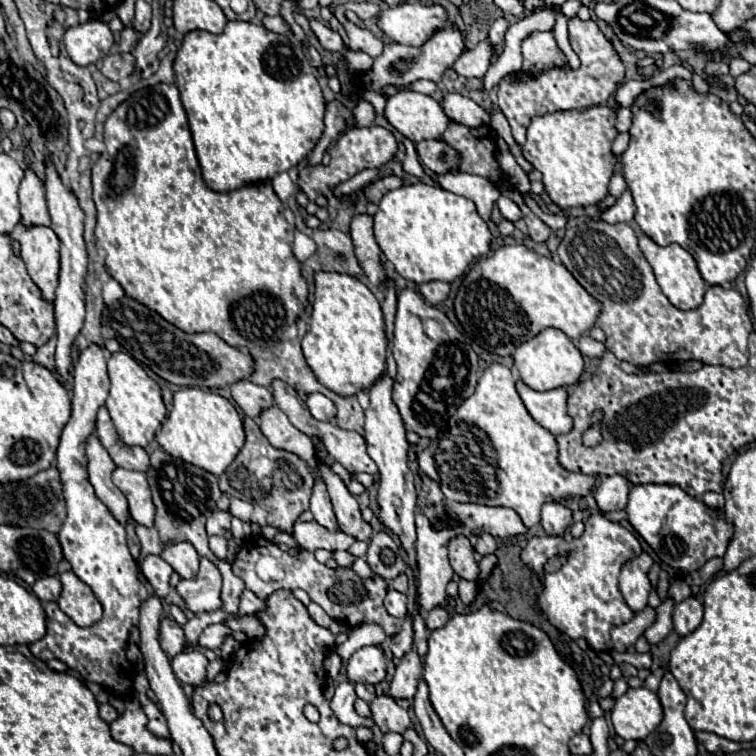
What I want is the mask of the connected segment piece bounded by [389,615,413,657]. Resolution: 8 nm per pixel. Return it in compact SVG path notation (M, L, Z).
M407 615L405 621L403 621L403 627L401 627L401 633L397 633L397 637L391 639L389 647L391 647L395 657L403 657L413 645L413 625L411 625L411 621L413 621L411 615Z

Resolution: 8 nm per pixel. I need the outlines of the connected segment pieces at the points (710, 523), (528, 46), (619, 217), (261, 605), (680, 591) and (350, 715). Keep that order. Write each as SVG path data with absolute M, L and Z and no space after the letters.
M633 485L625 511L629 523L655 549L659 559L685 575L713 557L723 557L733 535L733 527L725 521L723 511L709 509L677 485Z
M551 31L547 33L531 33L523 41L523 67L519 75L543 73L551 67L569 67L565 55L555 43Z
M625 191L613 207L605 209L601 213L601 219L605 223L633 223L633 197L629 197L629 191Z
M245 589L239 597L239 611L237 611L237 619L241 619L247 613L261 613L265 609L265 601L259 599L253 591Z
M679 579L669 587L669 595L675 599L675 603L679 603L679 601L683 601L683 599L687 599L691 595L691 589L683 579Z
M349 681L345 683L339 683L337 689L335 689L335 695L331 699L331 709L335 713L335 717L345 723L345 725L351 725L351 727L359 727L359 725L367 725L367 727L373 727L373 721L371 719L365 719L361 715L357 715L357 711L353 709L353 703L355 703L357 695L355 695L355 689Z

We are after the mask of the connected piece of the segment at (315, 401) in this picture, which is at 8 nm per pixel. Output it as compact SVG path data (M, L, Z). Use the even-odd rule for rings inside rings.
M311 393L305 403L307 403L311 415L313 415L315 419L319 419L319 421L331 421L331 419L337 415L337 409L335 409L333 401L327 399L327 397L321 395L321 393Z

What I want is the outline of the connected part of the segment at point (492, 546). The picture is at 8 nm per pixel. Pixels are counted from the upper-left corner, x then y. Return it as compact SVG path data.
M481 533L477 537L477 545L475 545L475 551L477 553L489 555L489 553L495 553L495 549L497 549L497 543L495 543L495 539L489 533Z

